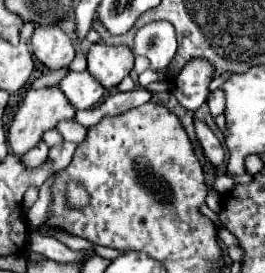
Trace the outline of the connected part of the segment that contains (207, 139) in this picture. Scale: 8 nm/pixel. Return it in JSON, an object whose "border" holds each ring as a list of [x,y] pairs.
{"border":[[[194,121],[194,127],[196,127],[196,137],[198,137],[198,141],[202,143],[206,157],[208,157],[216,167],[220,167],[220,165],[224,163],[222,143],[220,143],[218,137],[208,129],[208,125],[204,125],[204,121]]]}

